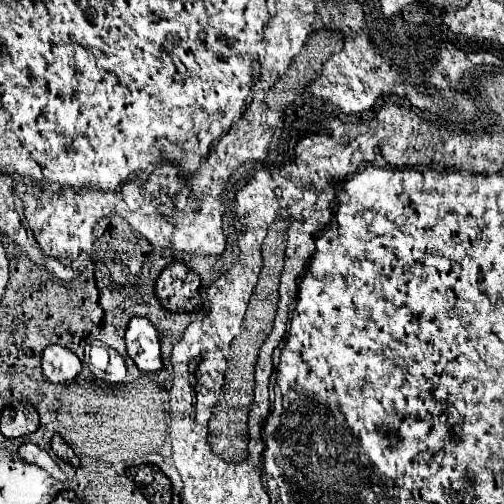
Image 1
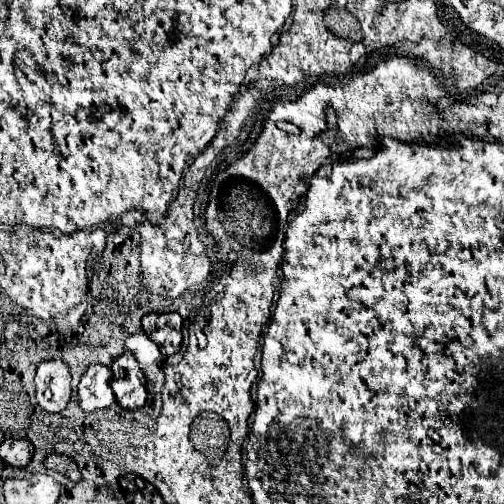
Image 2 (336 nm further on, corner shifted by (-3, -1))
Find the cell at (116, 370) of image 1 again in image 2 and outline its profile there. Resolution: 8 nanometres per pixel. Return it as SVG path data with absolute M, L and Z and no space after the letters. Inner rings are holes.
M89 366L85 376L79 382L79 406L83 412L93 412L107 408L115 402L113 390L111 390L111 370L107 366Z

